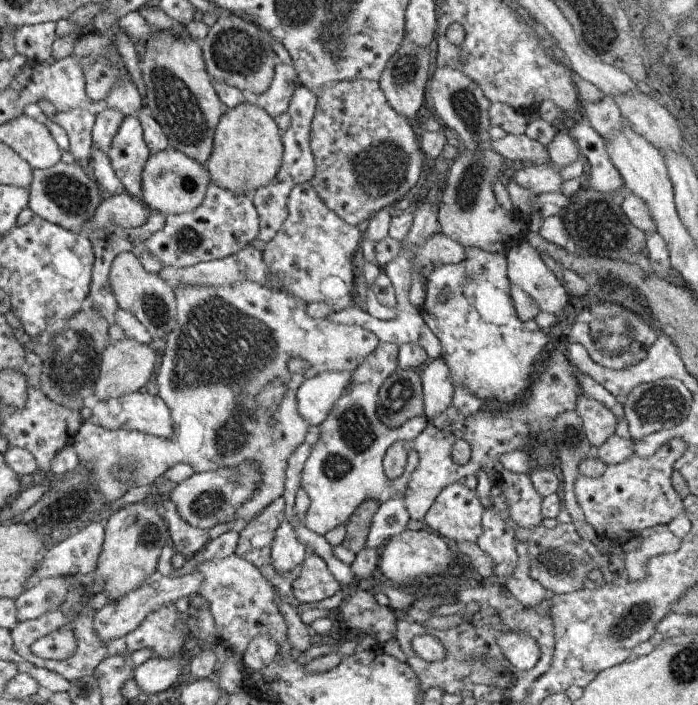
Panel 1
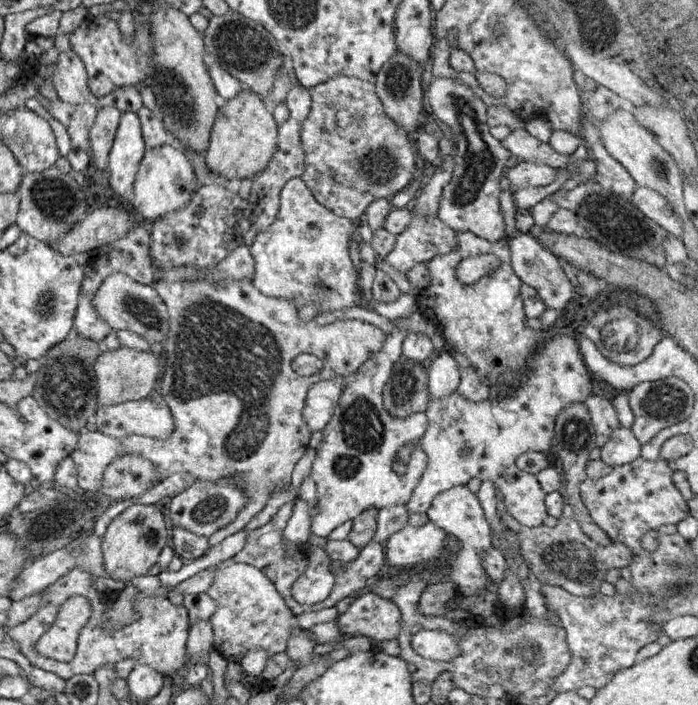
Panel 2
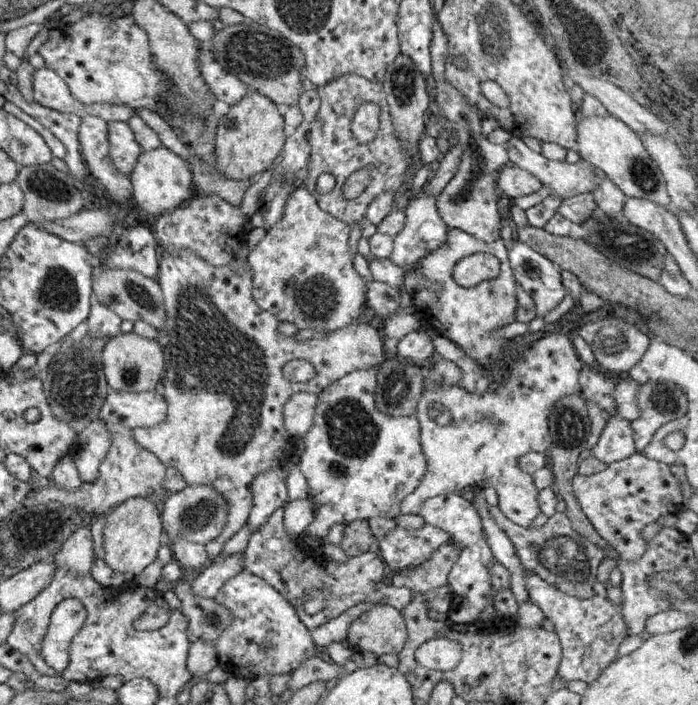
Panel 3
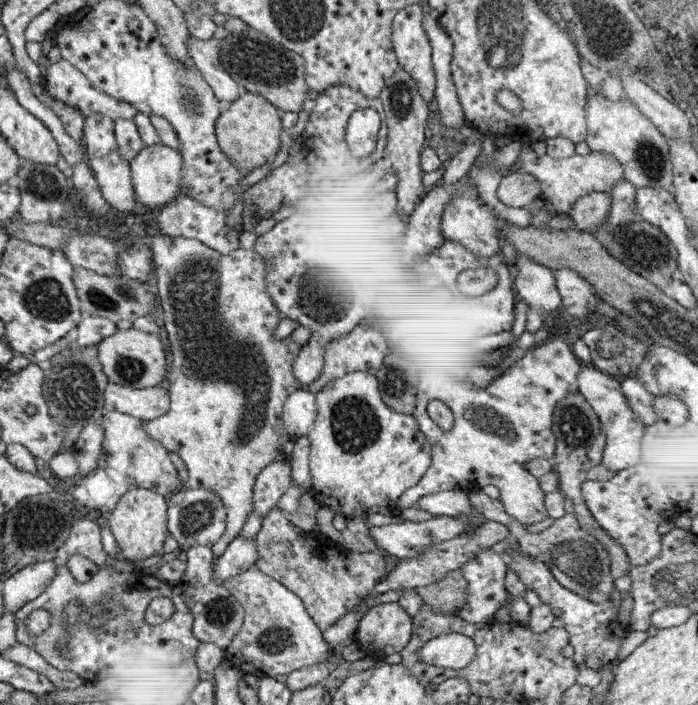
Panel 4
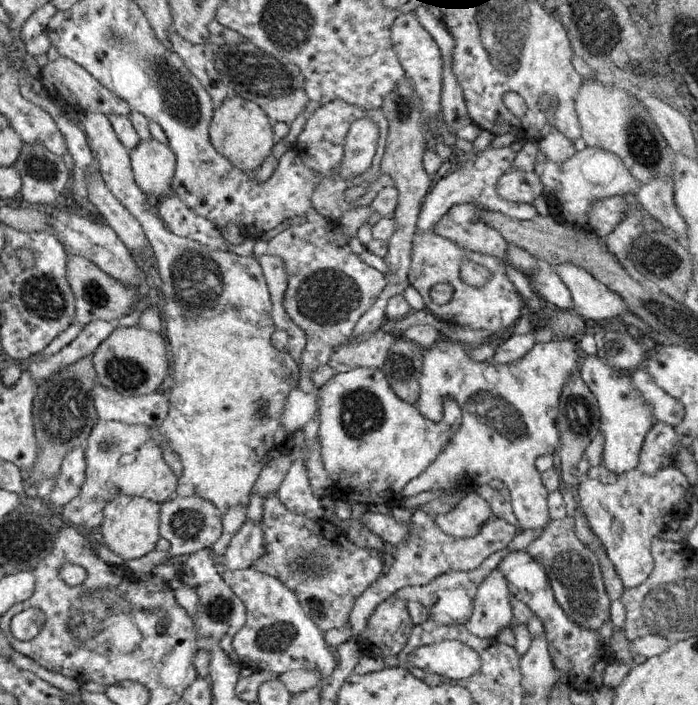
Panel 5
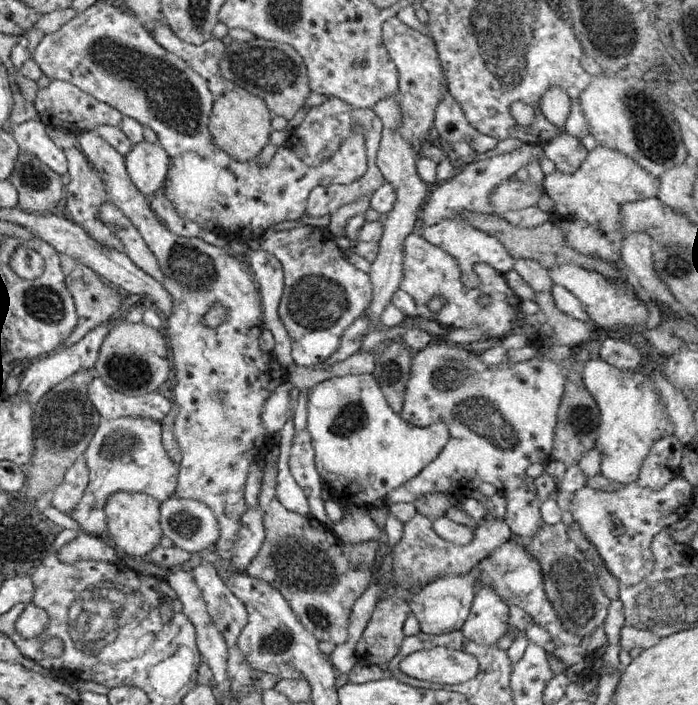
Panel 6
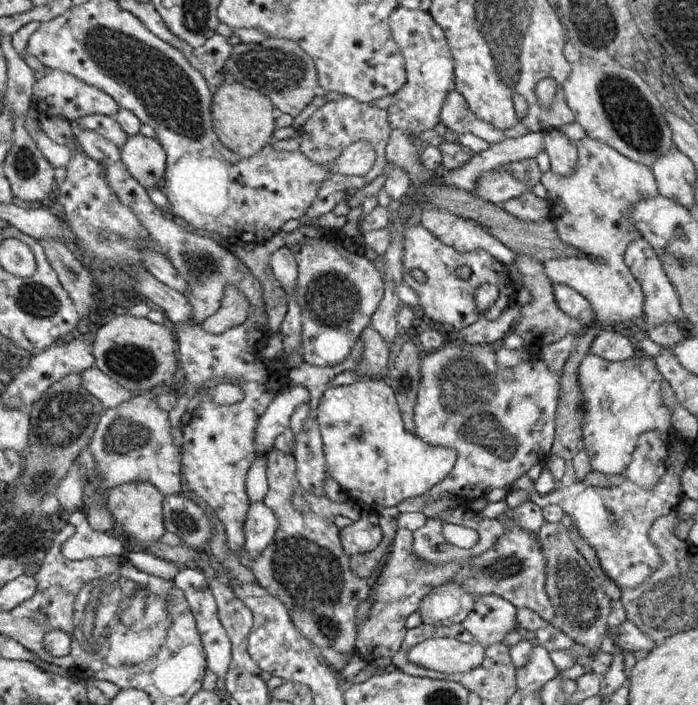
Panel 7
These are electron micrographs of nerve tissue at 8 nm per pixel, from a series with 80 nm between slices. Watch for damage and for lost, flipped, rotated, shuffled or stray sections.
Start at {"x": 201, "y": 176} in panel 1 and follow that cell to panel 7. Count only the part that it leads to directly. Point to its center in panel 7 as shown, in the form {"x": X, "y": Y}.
{"x": 145, "y": 159}

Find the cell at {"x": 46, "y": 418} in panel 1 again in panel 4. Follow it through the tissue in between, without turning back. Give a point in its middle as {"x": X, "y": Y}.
{"x": 4, "y": 395}

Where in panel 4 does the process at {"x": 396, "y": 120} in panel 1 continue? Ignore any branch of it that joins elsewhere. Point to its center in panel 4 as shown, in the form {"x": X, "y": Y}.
{"x": 324, "y": 142}

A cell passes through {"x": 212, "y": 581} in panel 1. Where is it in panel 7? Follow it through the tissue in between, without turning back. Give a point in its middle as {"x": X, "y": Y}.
{"x": 275, "y": 643}

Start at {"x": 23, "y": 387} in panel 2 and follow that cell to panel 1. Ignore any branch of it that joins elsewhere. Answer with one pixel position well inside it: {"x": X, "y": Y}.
{"x": 12, "y": 386}

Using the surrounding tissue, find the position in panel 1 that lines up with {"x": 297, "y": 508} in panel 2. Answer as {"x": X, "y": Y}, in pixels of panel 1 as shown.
{"x": 290, "y": 506}

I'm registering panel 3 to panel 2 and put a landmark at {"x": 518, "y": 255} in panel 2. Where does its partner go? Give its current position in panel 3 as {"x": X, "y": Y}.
{"x": 513, "y": 256}

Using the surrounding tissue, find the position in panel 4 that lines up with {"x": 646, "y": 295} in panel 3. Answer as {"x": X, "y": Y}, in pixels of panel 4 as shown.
{"x": 642, "y": 295}

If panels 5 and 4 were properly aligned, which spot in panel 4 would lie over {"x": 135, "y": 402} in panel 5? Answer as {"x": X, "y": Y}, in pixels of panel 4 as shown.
{"x": 139, "y": 395}

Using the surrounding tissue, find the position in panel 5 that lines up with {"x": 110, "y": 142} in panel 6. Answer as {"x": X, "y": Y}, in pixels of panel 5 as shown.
{"x": 113, "y": 129}

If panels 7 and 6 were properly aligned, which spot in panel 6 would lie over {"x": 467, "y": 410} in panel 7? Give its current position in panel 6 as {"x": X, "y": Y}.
{"x": 457, "y": 399}

